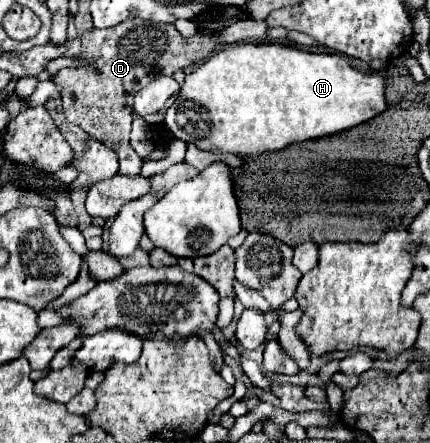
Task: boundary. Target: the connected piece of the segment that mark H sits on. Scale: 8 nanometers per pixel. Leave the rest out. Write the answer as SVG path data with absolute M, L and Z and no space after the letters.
M227 44L219 52L211 54L211 58L205 60L199 68L195 68L189 76L185 76L185 84L183 84L175 104L165 114L165 124L173 132L175 138L179 138L179 140L183 140L187 144L195 144L199 150L231 152L231 154L239 154L243 158L255 158L255 156L261 156L265 152L283 150L283 148L287 148L293 142L305 142L305 140L313 140L313 138L331 136L331 134L349 130L349 128L353 128L357 124L363 124L363 122L375 118L377 114L387 110L385 74L387 74L387 68L371 72L371 74L363 74L363 72L351 68L349 62L345 60L345 56L339 56L339 54L313 54L313 52L297 50L293 46L283 46L283 44Z

